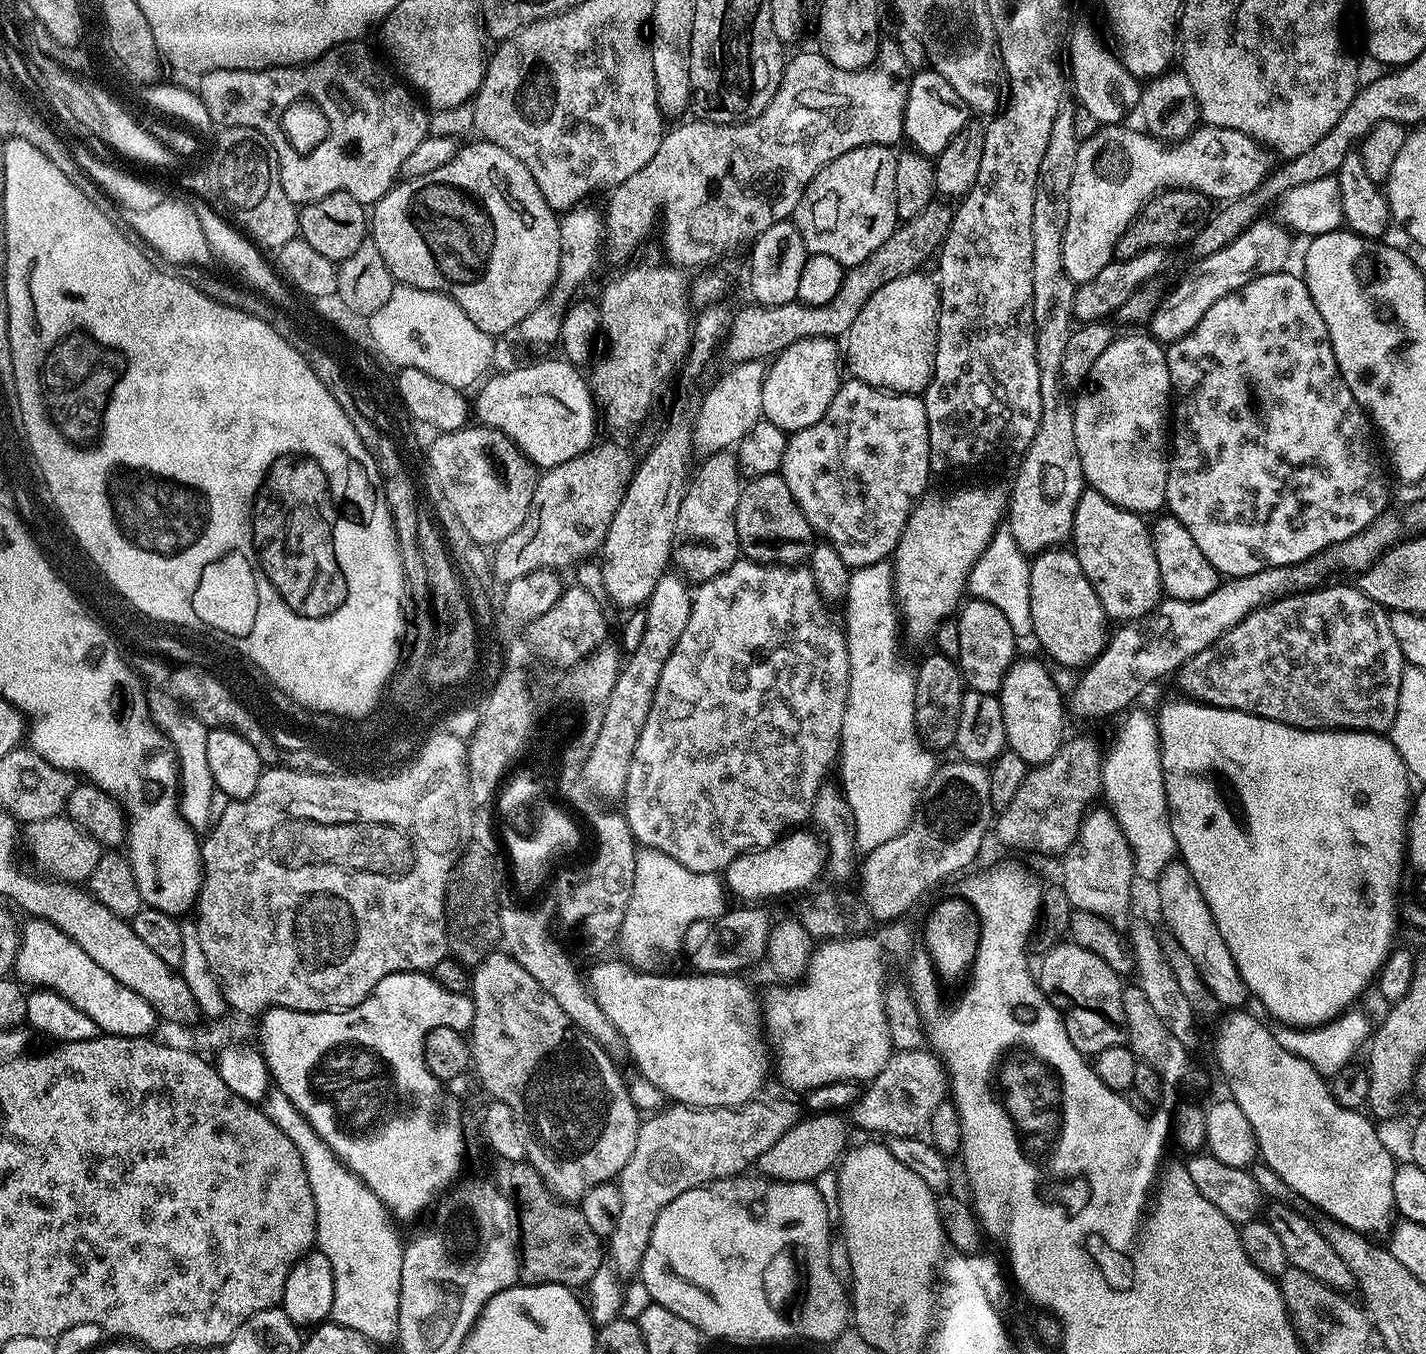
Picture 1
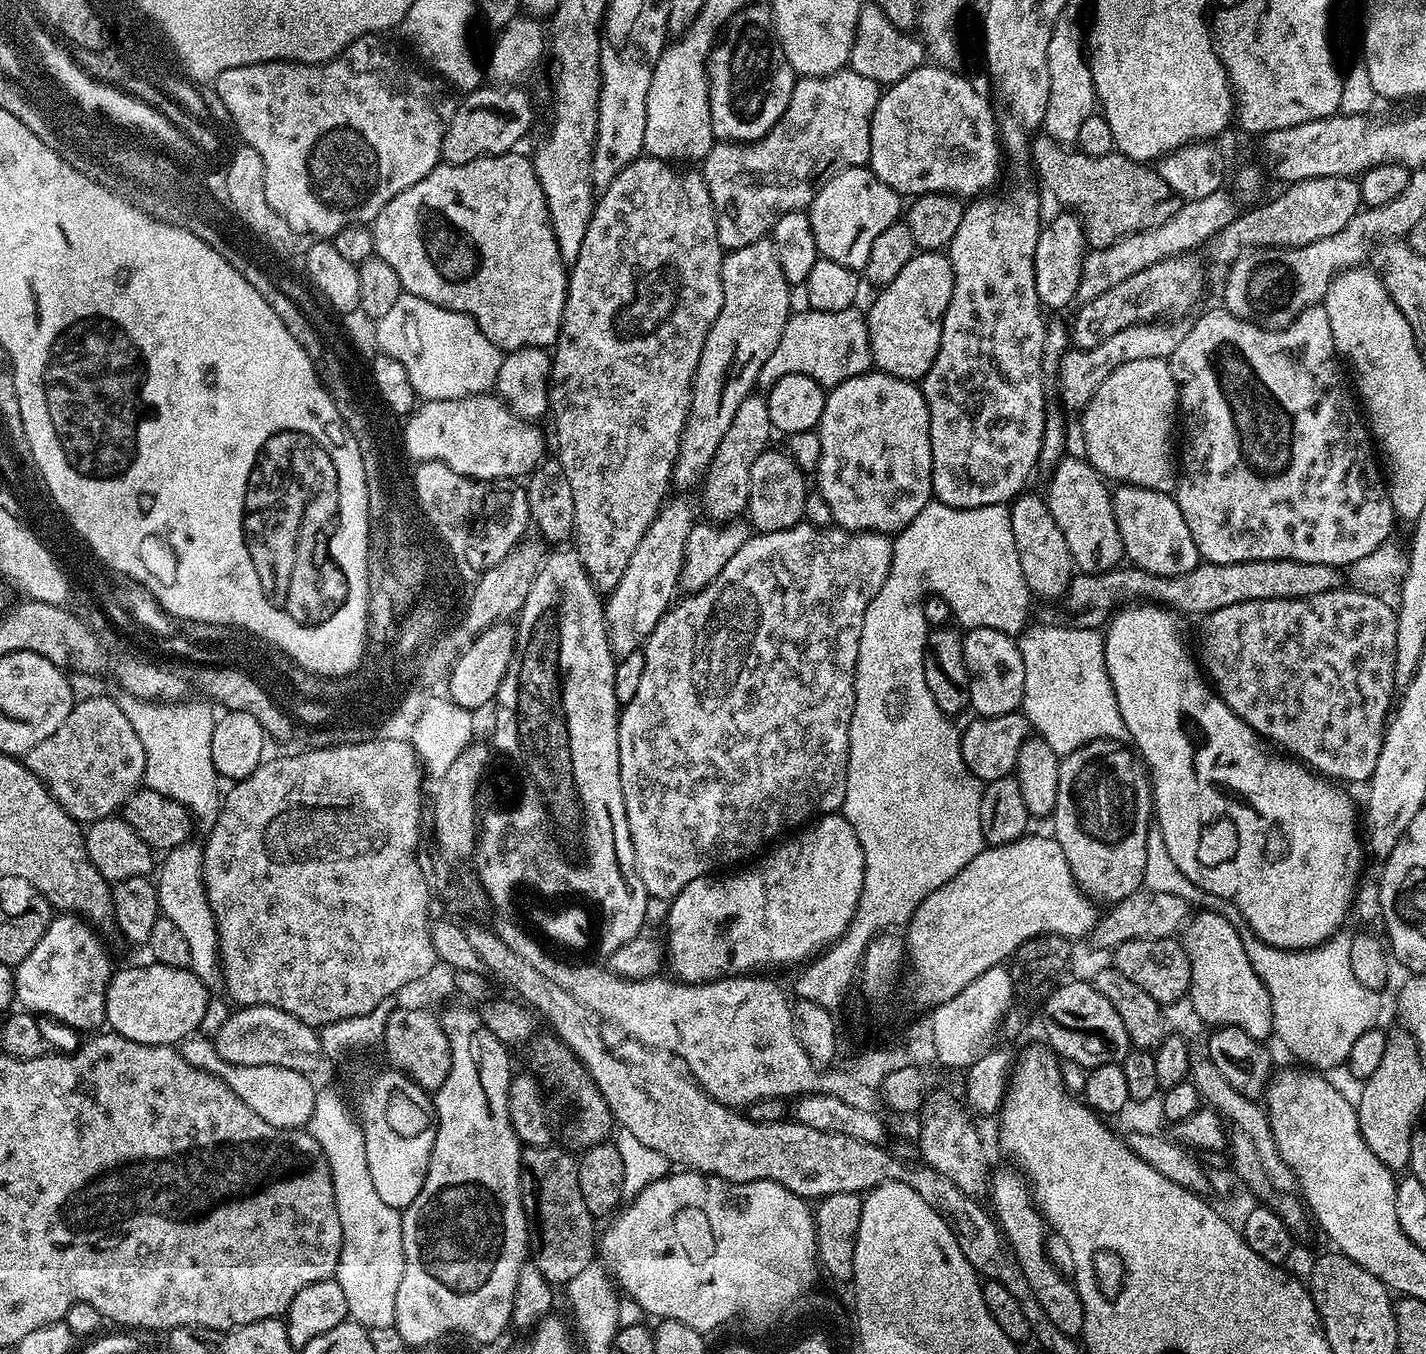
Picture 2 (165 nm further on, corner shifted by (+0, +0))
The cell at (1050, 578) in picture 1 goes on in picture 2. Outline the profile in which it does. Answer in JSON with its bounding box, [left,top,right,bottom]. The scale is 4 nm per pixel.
[1008,494,1074,598]

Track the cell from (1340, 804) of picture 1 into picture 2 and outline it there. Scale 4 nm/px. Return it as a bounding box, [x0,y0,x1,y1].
[1103,602,1362,949]

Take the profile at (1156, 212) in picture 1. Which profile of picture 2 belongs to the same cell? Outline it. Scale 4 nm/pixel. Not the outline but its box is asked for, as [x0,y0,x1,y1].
[1031,134,1181,249]

